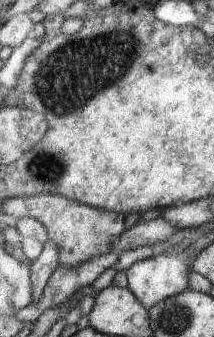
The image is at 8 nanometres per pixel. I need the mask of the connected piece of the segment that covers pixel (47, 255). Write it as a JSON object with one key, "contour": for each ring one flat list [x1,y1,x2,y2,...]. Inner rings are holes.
{"contour":[[46,240,43,243,42,253,32,262,30,262,30,281,32,281,32,303,38,303,44,295,44,288,50,279,50,276,58,267,58,249,52,241]]}

